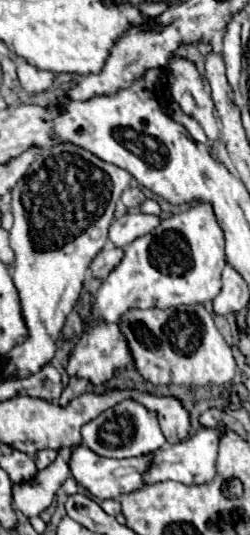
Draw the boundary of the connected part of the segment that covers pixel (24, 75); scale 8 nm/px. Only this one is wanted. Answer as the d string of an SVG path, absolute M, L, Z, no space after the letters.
M21 64L17 68L17 76L19 76L19 82L21 86L29 92L29 94L39 94L39 92L45 92L51 88L53 80L55 80L55 74L49 72L49 70L39 70L31 64Z

